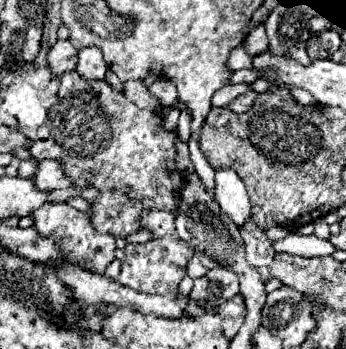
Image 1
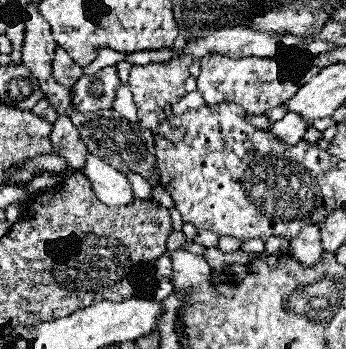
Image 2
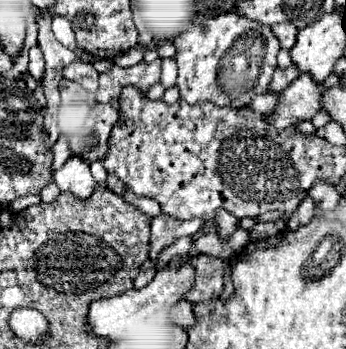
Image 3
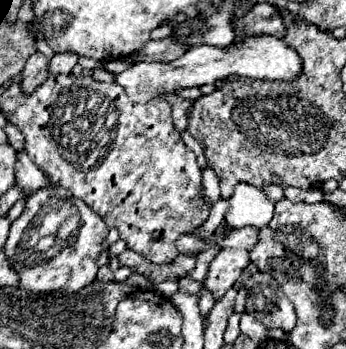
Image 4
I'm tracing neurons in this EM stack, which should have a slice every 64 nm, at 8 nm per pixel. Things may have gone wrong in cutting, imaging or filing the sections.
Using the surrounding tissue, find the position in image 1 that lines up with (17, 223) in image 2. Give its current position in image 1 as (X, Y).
(322, 215)

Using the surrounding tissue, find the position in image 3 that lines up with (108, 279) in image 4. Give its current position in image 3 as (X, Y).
(160, 47)

